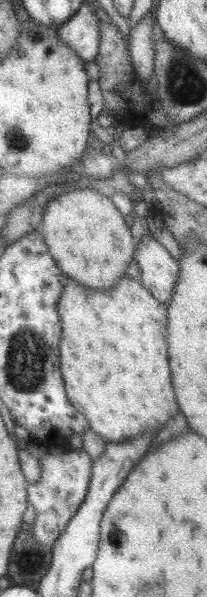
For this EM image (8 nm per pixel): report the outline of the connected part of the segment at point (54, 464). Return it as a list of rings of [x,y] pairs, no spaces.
[[[70,449],[66,453],[45,453],[39,459],[40,476],[37,483],[27,485],[27,503],[34,508],[36,517],[31,524],[34,539],[44,549],[50,550],[55,539],[76,514],[82,500],[86,498],[93,461],[82,449]]]

